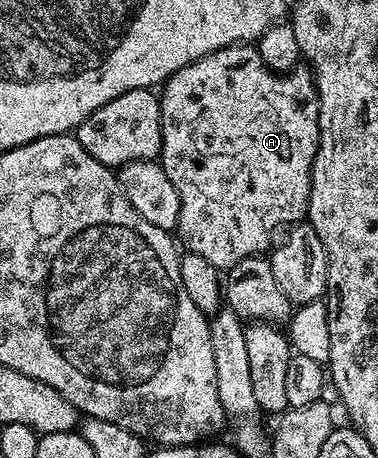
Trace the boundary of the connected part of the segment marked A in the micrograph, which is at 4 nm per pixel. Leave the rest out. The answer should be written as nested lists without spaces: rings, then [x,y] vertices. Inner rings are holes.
[[[244,43],[238,45],[227,45],[225,49],[219,49],[210,55],[206,55],[202,59],[198,59],[194,63],[190,63],[186,67],[182,67],[173,75],[173,77],[169,77],[168,80],[164,82],[162,88],[159,90],[158,96],[160,98],[160,122],[162,123],[162,147],[160,148],[160,156],[158,160],[161,167],[163,167],[166,171],[166,175],[170,178],[170,183],[174,183],[174,191],[178,191],[178,199],[180,200],[180,218],[176,224],[176,229],[178,230],[179,244],[183,246],[187,252],[193,253],[194,255],[202,255],[202,259],[210,259],[210,263],[214,263],[214,267],[216,269],[227,271],[231,269],[233,265],[237,265],[242,259],[267,254],[269,250],[273,248],[274,240],[272,241],[272,236],[275,235],[276,229],[281,228],[280,230],[283,230],[285,227],[291,227],[297,223],[303,222],[305,218],[307,218],[310,187],[312,186],[312,164],[316,158],[318,143],[320,142],[320,127],[318,121],[318,111],[320,108],[318,107],[318,99],[316,98],[316,83],[311,68],[297,67],[293,69],[291,73],[281,75],[279,73],[274,73],[272,70],[265,67],[264,60],[260,58],[255,48],[249,47]]]

